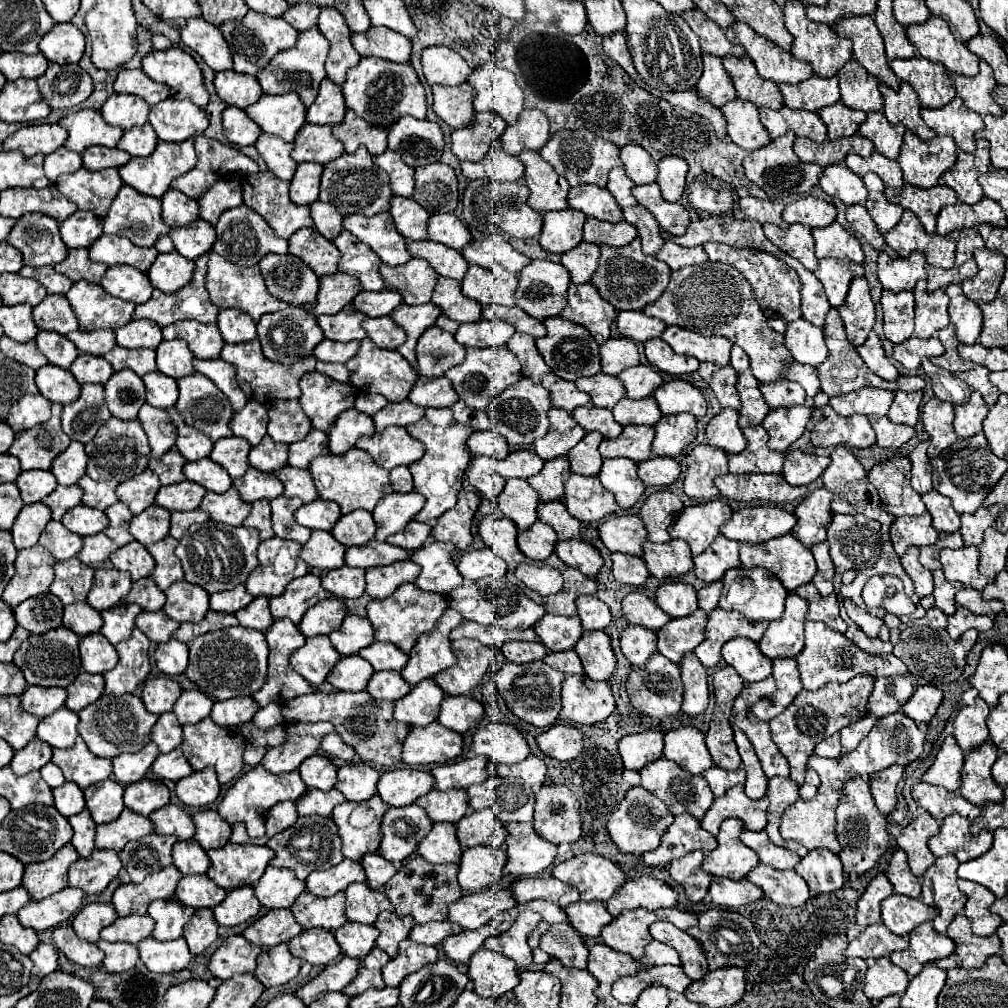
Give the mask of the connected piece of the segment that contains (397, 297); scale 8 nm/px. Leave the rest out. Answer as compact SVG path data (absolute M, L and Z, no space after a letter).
M382 289L376 293L360 291L356 295L356 299L352 301L352 305L368 317L390 315L400 303L402 303L402 295L398 291L392 291L392 289Z

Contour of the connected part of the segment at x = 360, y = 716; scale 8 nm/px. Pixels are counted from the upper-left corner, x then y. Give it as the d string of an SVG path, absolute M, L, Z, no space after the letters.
M314 691L310 695L302 695L296 697L292 701L288 701L288 705L282 707L282 713L286 717L288 723L292 721L330 721L338 735L344 739L344 743L348 743L362 761L370 761L370 763L378 763L380 767L392 767L394 763L400 761L400 753L402 753L402 741L410 731L410 725L406 723L396 723L392 719L392 703L376 703L372 701L372 697L368 695L368 691L362 693L322 693L322 691Z

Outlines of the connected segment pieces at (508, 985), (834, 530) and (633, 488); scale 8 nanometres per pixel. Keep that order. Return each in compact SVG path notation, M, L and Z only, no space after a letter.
M486 947L472 955L466 975L472 981L476 995L492 999L512 991L518 985L516 965L508 957L492 953Z
M834 515L830 527L828 527L828 543L830 543L830 557L836 565L834 575L834 590L840 593L842 586L842 573L848 569L864 569L872 567L880 559L882 549L882 537L880 537L880 523L874 519L868 519L864 515Z
M606 459L598 479L616 497L620 509L630 509L644 493L644 483L640 481L632 459Z

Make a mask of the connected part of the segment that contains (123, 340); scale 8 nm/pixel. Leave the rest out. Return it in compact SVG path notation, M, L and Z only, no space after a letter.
M132 319L132 323L126 323L118 329L114 329L116 333L116 343L120 347L150 347L156 349L164 337L162 331L156 323L148 321L148 319Z

